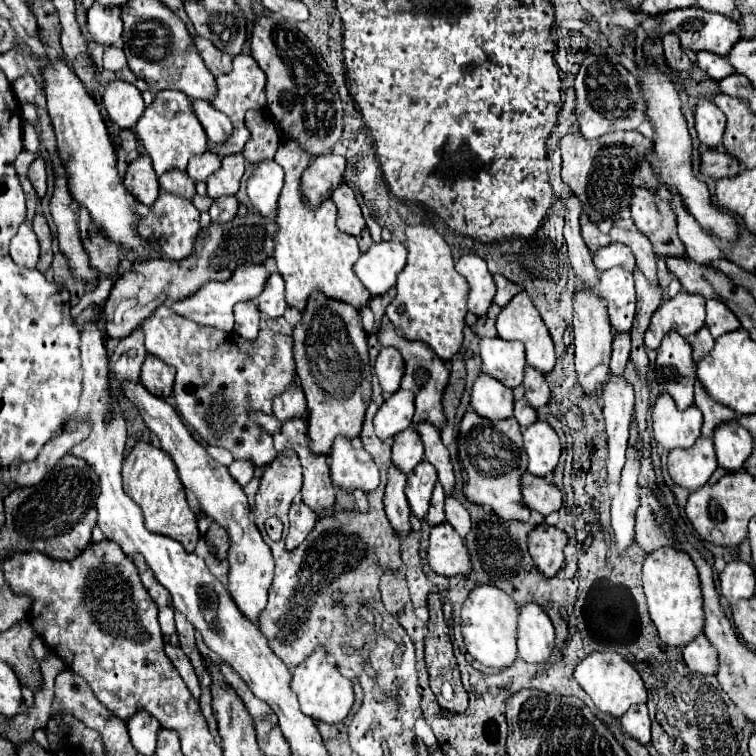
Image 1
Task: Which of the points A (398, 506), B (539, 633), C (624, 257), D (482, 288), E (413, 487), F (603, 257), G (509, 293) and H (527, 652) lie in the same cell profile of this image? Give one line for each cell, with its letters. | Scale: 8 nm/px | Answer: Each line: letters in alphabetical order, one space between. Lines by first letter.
A
B H
C F
D
E
G

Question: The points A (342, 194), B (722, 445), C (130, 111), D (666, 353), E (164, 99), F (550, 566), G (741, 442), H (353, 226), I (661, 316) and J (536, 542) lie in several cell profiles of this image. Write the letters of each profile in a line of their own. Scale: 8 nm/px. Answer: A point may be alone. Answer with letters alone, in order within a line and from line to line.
A H
B G
C
D
E
F J
I

